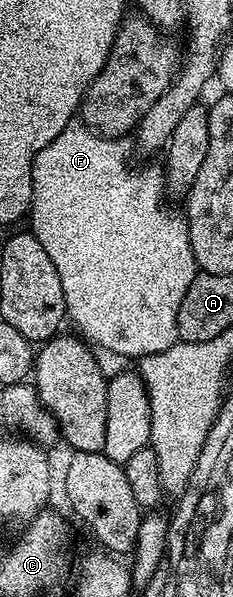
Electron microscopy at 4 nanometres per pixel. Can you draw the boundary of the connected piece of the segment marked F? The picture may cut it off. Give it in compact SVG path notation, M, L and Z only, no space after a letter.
M73 122L50 142L50 146L42 146L32 163L32 206L30 209L30 231L42 242L46 254L50 254L50 262L54 262L54 270L58 270L58 278L62 281L64 295L64 311L69 321L76 323L75 331L89 345L114 350L114 354L122 354L125 358L141 358L146 355L158 354L168 350L180 340L178 334L178 306L182 306L182 298L186 298L186 290L190 290L190 282L194 282L197 274L194 250L190 246L188 222L183 215L176 212L168 213L164 205L166 185L164 169L159 163L144 164L141 168L132 168L132 152L134 148L127 139L103 136L95 132L83 122Z

